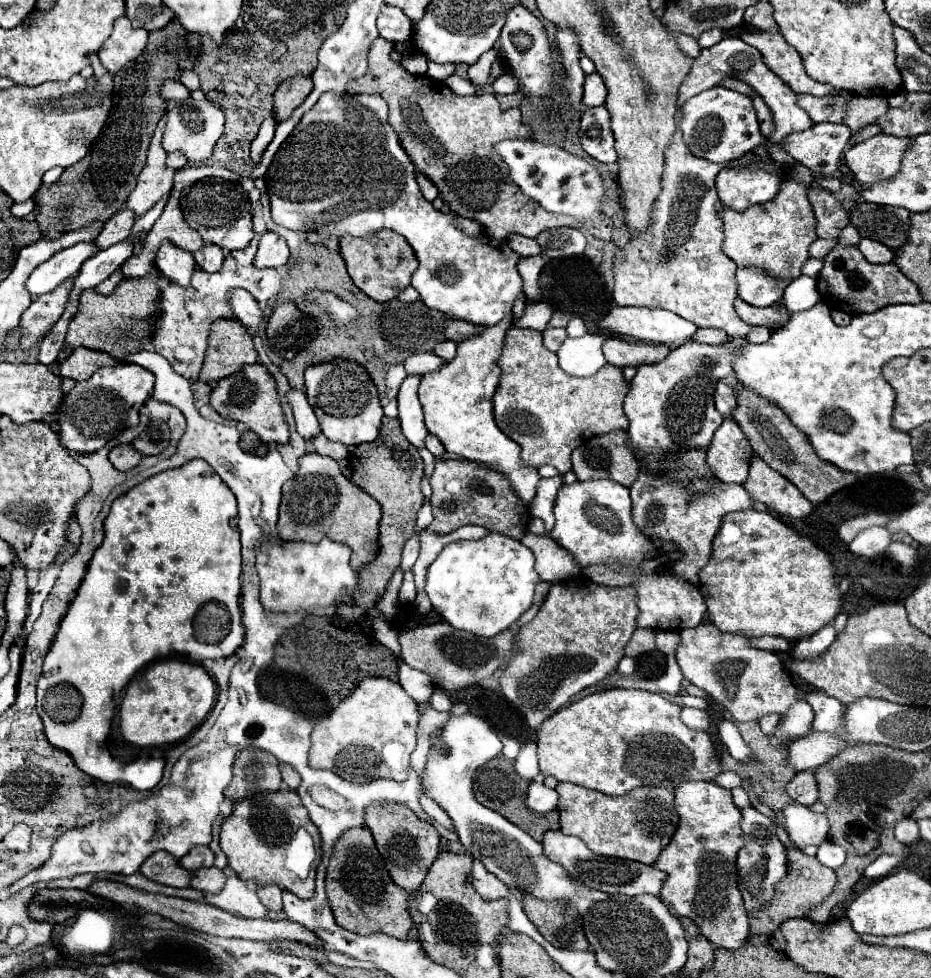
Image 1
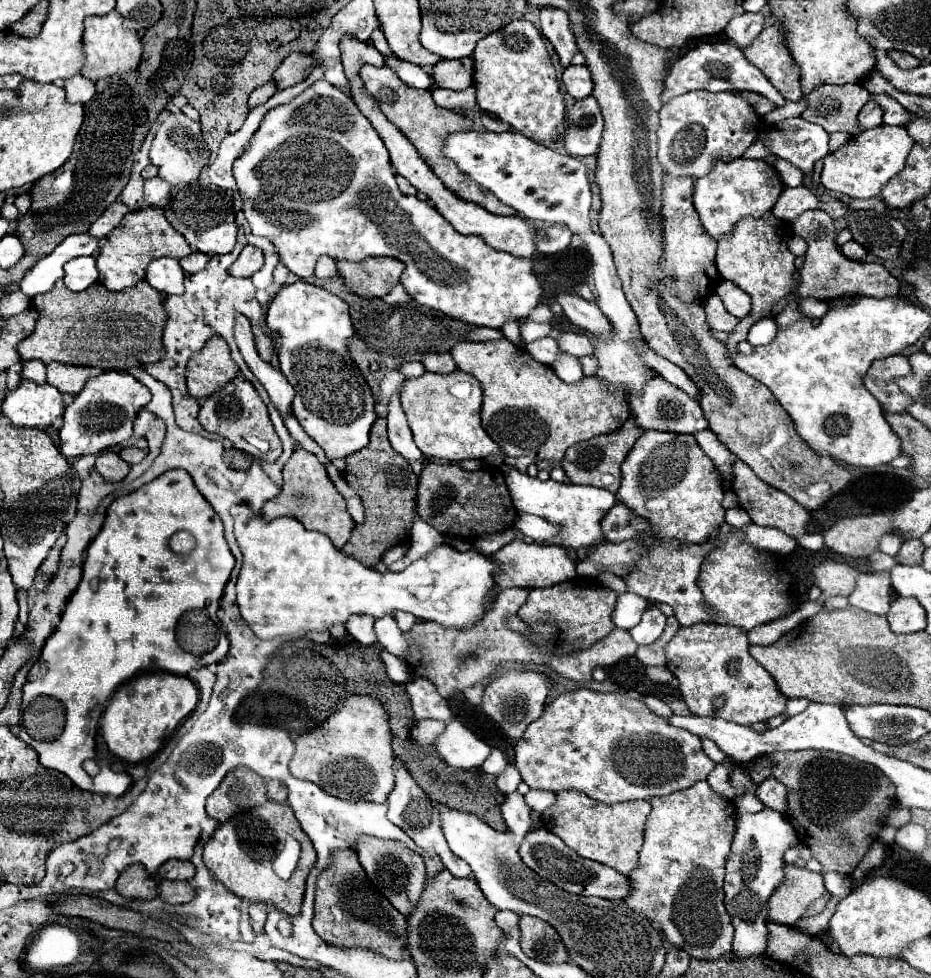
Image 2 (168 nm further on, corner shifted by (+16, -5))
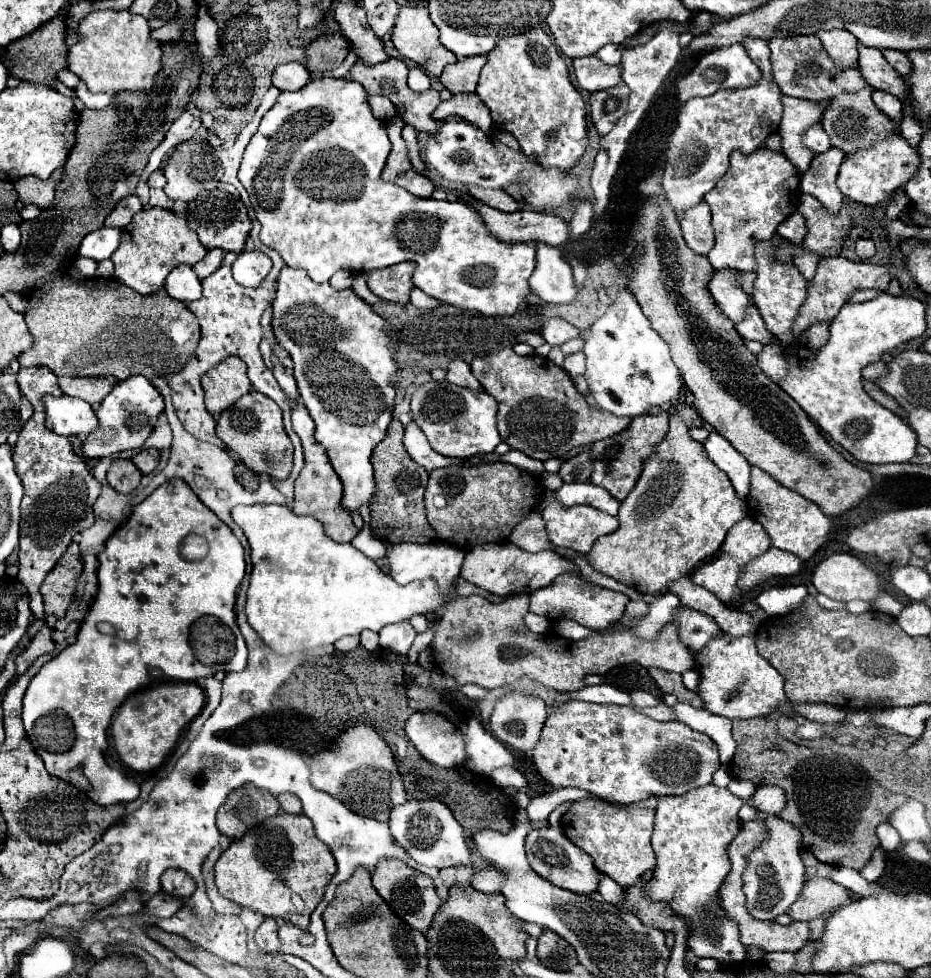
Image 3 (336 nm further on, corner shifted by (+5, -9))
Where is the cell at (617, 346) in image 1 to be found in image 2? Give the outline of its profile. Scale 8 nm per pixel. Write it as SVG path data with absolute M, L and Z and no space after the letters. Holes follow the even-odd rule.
M566 332L562 334L562 338L558 340L558 346L574 356L592 356L594 348L592 342L586 334L574 334L574 332Z

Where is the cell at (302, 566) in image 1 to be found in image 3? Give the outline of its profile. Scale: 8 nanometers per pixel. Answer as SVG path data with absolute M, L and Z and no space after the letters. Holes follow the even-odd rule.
M251 504L235 506L231 510L233 522L243 530L251 546L251 584L247 590L247 622L259 634L259 638L275 654L295 654L333 644L335 640L361 634L363 630L379 632L393 622L409 620L411 614L431 614L443 606L445 598L435 590L433 582L411 582L399 586L389 574L383 574L379 566L351 544L337 544L327 538L323 526L311 516L297 516L287 506L279 504Z

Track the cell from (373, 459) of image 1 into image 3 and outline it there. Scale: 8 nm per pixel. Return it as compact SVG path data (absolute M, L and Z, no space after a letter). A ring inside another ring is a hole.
M393 418L387 430L387 436L381 444L375 446L371 464L375 468L375 482L377 482L377 494L375 494L375 506L371 508L373 528L383 528L381 536L389 542L433 542L437 540L433 528L427 522L425 506L423 506L423 492L427 486L427 470L411 460L403 446L403 424Z

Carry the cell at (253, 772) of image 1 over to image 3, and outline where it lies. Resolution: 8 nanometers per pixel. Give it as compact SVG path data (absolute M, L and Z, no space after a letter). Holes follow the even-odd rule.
M243 786L227 798L217 812L217 828L223 836L237 840L253 826L279 812L279 802L267 790L255 786Z

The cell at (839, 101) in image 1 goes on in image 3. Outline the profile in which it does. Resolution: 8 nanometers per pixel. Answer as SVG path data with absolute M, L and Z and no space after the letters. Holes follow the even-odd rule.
M863 88L855 94L839 94L831 100L831 106L827 108L827 114L823 114L823 128L831 138L831 146L843 150L845 154L853 154L861 148L871 148L879 140L885 140L887 136L895 134L895 122L883 114L871 100L871 88Z

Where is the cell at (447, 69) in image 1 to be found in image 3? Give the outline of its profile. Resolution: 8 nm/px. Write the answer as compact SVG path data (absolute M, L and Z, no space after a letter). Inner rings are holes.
M401 8L399 10L391 42L401 56L415 62L415 66L425 70L429 76L439 76L447 64L453 64L457 60L457 56L449 52L445 46L441 46L437 38L439 38L439 30L431 22L427 8Z

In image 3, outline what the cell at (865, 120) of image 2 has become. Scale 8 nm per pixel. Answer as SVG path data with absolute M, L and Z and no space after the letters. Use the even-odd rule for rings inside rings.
M873 90L873 102L879 106L879 110L883 110L891 120L899 122L903 118L903 104L897 96L883 92L883 90Z

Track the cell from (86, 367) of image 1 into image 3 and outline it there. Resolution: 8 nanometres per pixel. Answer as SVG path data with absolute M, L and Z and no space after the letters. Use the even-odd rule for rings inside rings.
M59 378L59 388L67 396L81 398L89 404L101 404L115 384L115 378Z

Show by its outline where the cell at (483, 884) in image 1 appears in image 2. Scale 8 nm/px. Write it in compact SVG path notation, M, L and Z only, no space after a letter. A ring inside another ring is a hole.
M398 762L396 772L394 772L394 778L396 778L394 790L392 790L390 796L388 796L388 804L390 804L390 808L388 808L388 818L390 818L396 826L400 826L422 850L438 854L438 856L442 858L444 866L450 870L452 876L456 876L456 878L470 878L470 876L472 876L470 866L468 866L462 858L454 856L454 854L450 852L448 844L446 844L446 838L444 838L442 828L440 828L440 810L438 810L438 804L432 802L432 800L428 798L428 794L414 782L414 778L410 776L408 768L404 766L404 762Z

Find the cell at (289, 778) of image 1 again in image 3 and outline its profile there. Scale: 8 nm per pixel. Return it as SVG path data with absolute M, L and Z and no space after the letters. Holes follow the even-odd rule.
M283 794L283 796L279 796L279 804L281 804L281 810L283 810L283 812L301 814L301 802L299 802L293 794Z

